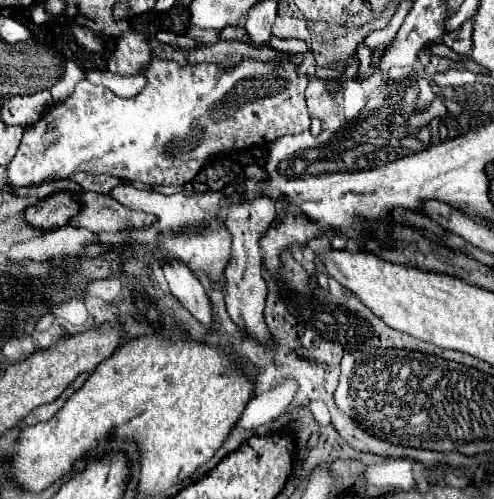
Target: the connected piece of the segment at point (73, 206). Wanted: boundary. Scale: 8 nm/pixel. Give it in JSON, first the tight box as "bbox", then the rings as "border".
{"bbox":[24,192,80,230],"border":[[[58,192],[46,200],[40,200],[36,206],[28,206],[24,210],[24,220],[32,228],[38,230],[54,230],[66,226],[68,220],[80,210],[80,204],[74,194]]]}

